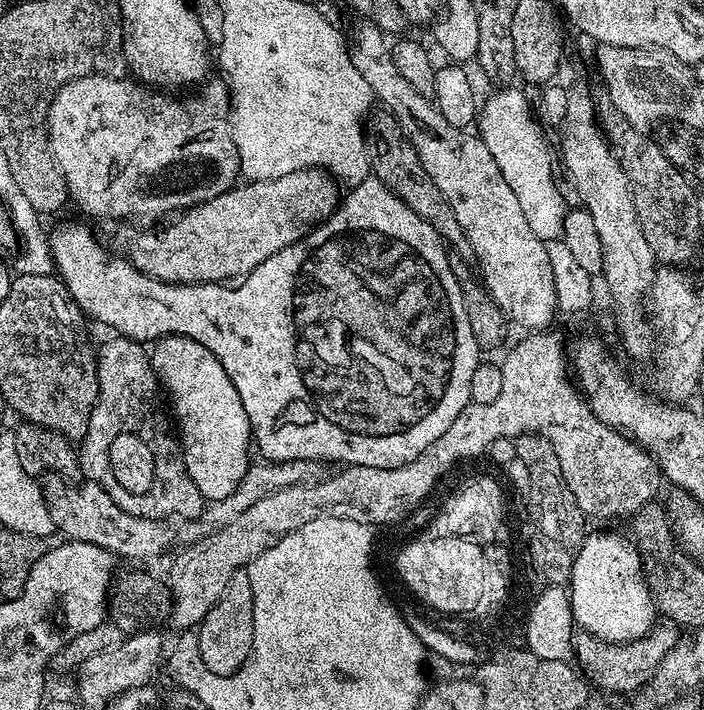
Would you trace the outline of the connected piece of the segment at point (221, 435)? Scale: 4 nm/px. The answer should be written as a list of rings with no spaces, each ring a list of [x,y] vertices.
[[[161,336],[151,349],[152,369],[163,391],[172,399],[170,412],[178,429],[178,443],[184,454],[186,470],[205,501],[215,502],[234,494],[248,473],[248,447],[253,447],[250,418],[238,398],[234,382],[228,380],[222,362],[206,346],[189,336]]]

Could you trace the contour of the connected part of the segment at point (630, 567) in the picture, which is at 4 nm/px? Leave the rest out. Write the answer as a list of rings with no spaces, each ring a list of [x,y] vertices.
[[[606,532],[589,533],[575,559],[568,583],[573,621],[581,625],[585,633],[605,643],[640,640],[651,632],[658,618],[641,551],[626,538]]]

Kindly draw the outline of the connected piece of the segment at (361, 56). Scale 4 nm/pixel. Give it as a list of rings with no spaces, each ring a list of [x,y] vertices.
[[[367,22],[357,25],[352,36],[350,32],[354,70],[362,74],[373,97],[384,103],[381,105],[395,118],[398,126],[402,126],[402,134],[409,137],[414,150],[420,152],[422,166],[426,166],[426,172],[434,178],[434,186],[442,190],[446,202],[454,210],[454,218],[458,218],[458,226],[462,226],[466,234],[471,253],[484,264],[482,278],[488,293],[513,325],[528,328],[524,330],[547,329],[547,324],[558,316],[548,245],[530,230],[530,222],[526,222],[526,214],[522,214],[514,190],[510,190],[506,178],[502,178],[498,162],[494,162],[490,150],[486,150],[475,131],[451,124],[443,111],[432,105],[429,97],[418,94],[418,90],[398,74],[389,41],[384,41],[387,40],[385,33]]]

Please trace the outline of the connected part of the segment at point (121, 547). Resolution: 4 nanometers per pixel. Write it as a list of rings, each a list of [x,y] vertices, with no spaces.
[[[49,475],[43,481],[44,503],[49,508],[50,518],[57,533],[65,532],[68,540],[90,542],[102,546],[102,550],[124,560],[152,560],[160,556],[172,544],[176,532],[162,520],[146,520],[119,508],[106,494],[101,484],[84,482],[81,488],[63,477]]]

